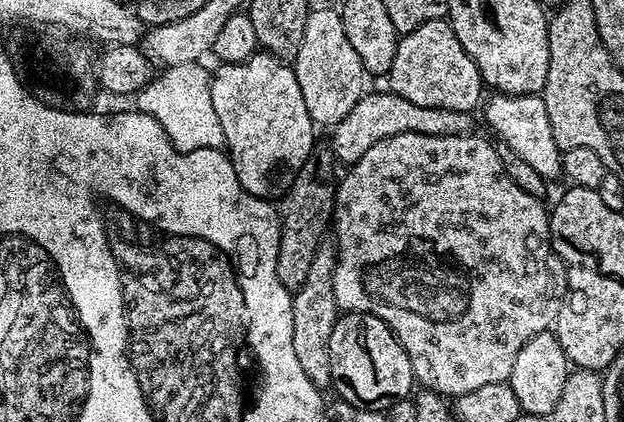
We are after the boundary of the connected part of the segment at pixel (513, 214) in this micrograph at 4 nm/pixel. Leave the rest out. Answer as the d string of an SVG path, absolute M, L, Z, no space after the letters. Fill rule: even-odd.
M405 133L380 139L376 147L368 147L358 162L343 172L346 173L343 177L341 174L334 194L332 233L335 233L333 236L338 247L334 286L339 310L371 313L380 318L398 336L399 343L412 363L415 382L421 388L436 391L447 399L468 395L468 391L488 387L488 383L509 382L512 363L516 363L520 347L524 347L532 335L547 332L556 317L556 300L550 295L546 261L540 257L549 248L550 242L550 214L547 206L542 206L543 202L528 191L516 187L514 180L504 171L504 163L500 163L497 148L493 144L490 146L484 138L474 136Z

